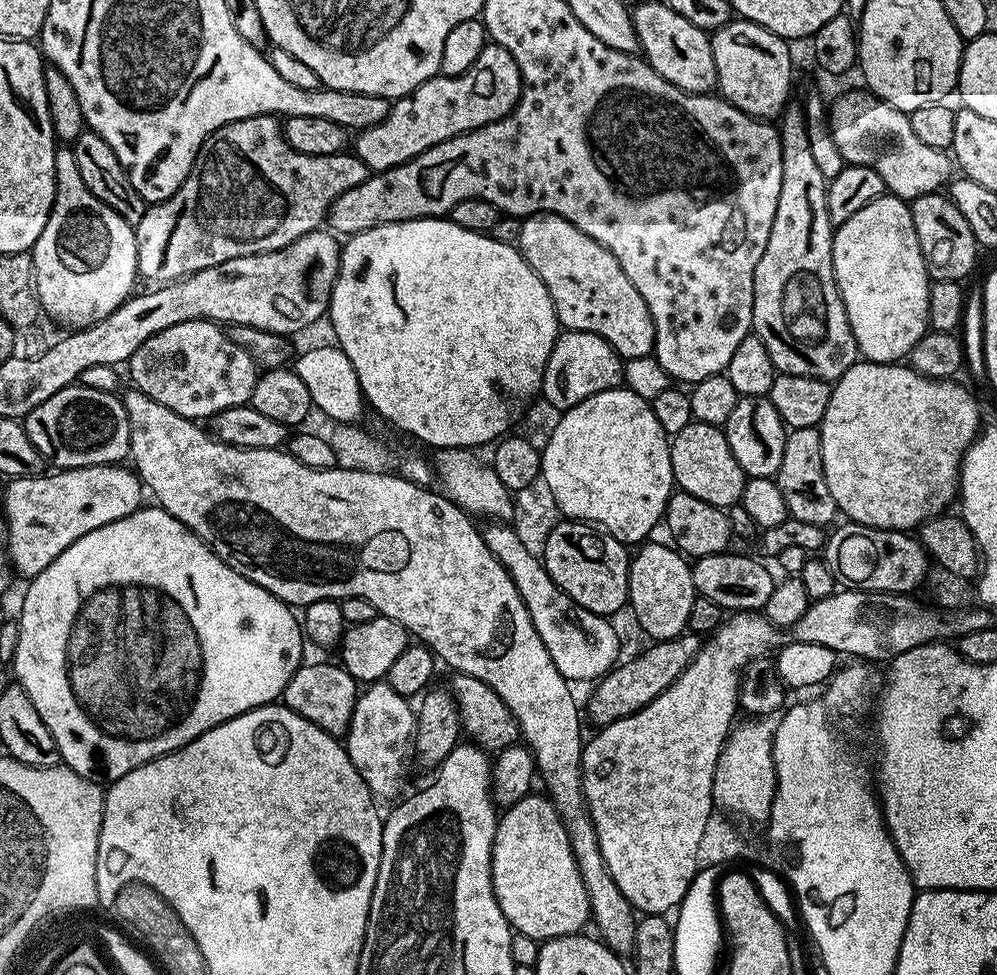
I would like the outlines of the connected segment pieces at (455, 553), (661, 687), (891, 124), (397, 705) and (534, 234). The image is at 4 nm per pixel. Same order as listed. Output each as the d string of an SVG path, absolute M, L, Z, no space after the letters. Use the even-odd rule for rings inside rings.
M129 387L128 393L123 393L122 399L126 406L126 414L130 418L130 464L137 476L140 477L145 489L149 493L156 495L155 503L161 508L165 508L170 515L178 518L191 532L196 533L217 556L224 559L225 564L231 566L238 574L242 574L250 582L262 586L270 594L274 594L278 599L283 600L289 606L307 606L310 602L319 600L338 600L346 598L366 598L370 606L374 606L379 615L390 618L398 622L408 631L409 637L415 638L424 647L432 651L441 665L449 664L453 673L478 678L506 702L510 714L520 723L520 734L523 743L532 751L533 758L536 759L537 773L544 776L546 795L551 800L553 806L558 810L562 818L562 826L566 826L566 838L570 838L570 850L574 850L574 858L578 862L578 874L582 874L582 882L586 886L586 894L590 898L590 910L592 911L590 920L600 933L599 939L605 948L617 954L631 953L636 937L636 922L638 913L632 904L618 890L618 882L610 878L610 870L606 866L606 858L602 858L602 850L598 846L598 834L594 830L594 822L590 818L588 803L584 800L584 779L580 769L580 759L584 753L585 741L580 740L580 716L582 720L581 709L576 708L574 701L569 693L567 685L568 679L562 676L554 661L550 658L550 653L543 645L542 638L538 636L538 631L534 628L530 614L527 612L527 606L523 598L519 596L514 582L508 570L500 564L498 558L487 548L486 542L481 536L481 529L475 528L473 517L464 509L458 507L456 503L449 500L447 495L439 491L431 492L431 487L421 487L412 480L408 480L401 474L393 474L391 471L386 473L368 473L362 470L346 469L343 467L334 467L330 470L314 470L310 466L302 466L298 458L294 458L287 450L275 448L274 450L246 450L238 446L230 446L222 442L218 437L213 436L207 427L201 426L197 421L187 420L182 414L174 414L162 402L154 402L141 392L139 388Z
M681 634L674 640L653 643L653 648L646 649L633 660L617 663L595 683L586 707L587 719L589 716L596 726L603 726L642 710L651 700L658 698L658 694L666 691L679 678L682 670L686 670L686 666L690 666L690 662L700 653L701 643L699 635Z
M867 90L844 92L833 104L831 101L828 122L844 163L870 166L878 170L878 178L882 178L885 189L893 196L911 202L922 194L941 191L953 179L954 161L951 155L943 148L926 146L926 142L922 142L922 138L918 138L918 134L914 134L914 129L910 127L908 113L890 106Z
M372 682L365 688L368 689L365 692L363 689L356 697L346 747L350 762L354 762L358 774L362 774L373 797L383 801L391 796L399 797L405 791L404 779L408 776L412 760L414 764L417 713L413 705L412 708L408 705L411 704L409 697L395 692L387 682Z
M537 212L521 224L518 251L534 274L542 278L554 302L556 319L565 329L598 334L624 360L653 355L654 318L650 318L642 294L634 290L634 282L626 278L618 258L606 246L552 212Z

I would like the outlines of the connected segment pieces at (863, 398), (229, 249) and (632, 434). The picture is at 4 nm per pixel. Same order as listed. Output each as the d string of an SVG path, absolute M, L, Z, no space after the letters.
M861 359L852 364L850 370L843 372L832 384L830 394L830 406L826 406L824 419L820 421L820 437L822 438L822 466L826 474L826 486L830 486L830 494L834 494L834 502L841 513L844 512L853 524L861 524L867 528L890 528L893 532L919 529L932 516L941 515L948 503L955 501L958 496L958 485L960 482L960 466L964 463L964 453L972 445L978 433L981 431L980 408L976 400L963 388L956 384L955 379L931 380L916 372L911 366L904 362L893 362L891 364L874 364L871 360Z
M255 116L245 120L235 120L218 131L211 132L204 139L204 144L196 154L196 160L192 163L190 174L182 182L182 186L169 200L163 200L161 204L153 204L145 207L144 217L134 225L136 229L136 241L138 242L138 270L143 279L156 280L157 285L167 284L173 280L181 280L184 276L194 274L198 270L206 270L210 266L218 266L222 262L230 262L230 258L242 258L250 254L262 254L282 250L282 246L290 246L298 238L317 231L325 223L328 207L335 202L346 190L354 190L354 186L362 186L362 182L368 180L370 173L365 164L351 151L345 150L334 154L302 154L286 142L281 121L275 116Z
M623 386L611 388L605 392L594 394L582 402L578 402L561 415L558 426L554 426L554 432L550 434L549 441L546 442L546 446L540 453L540 470L542 477L546 480L547 485L550 486L551 493L554 494L554 499L560 507L561 517L594 524L597 528L609 532L611 536L621 540L625 546L633 546L632 544L636 543L636 545L639 545L651 537L648 535L655 530L656 523L659 525L663 521L664 511L668 509L668 499L671 498L674 491L670 450L668 449L669 443L670 437L667 432L662 430L662 426L658 426L658 418L654 418L654 410L649 401L638 398L638 394L634 394L629 388Z

